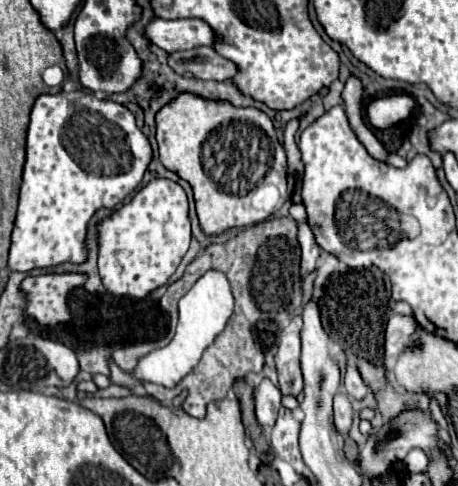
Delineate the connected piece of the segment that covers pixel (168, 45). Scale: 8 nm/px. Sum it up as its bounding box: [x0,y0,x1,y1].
[146,17,218,53]

